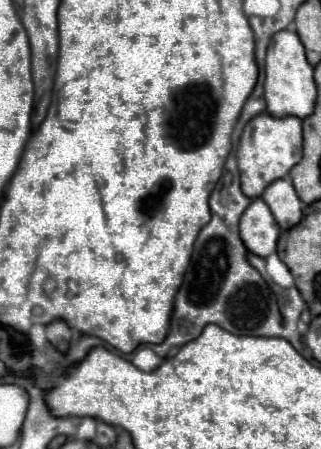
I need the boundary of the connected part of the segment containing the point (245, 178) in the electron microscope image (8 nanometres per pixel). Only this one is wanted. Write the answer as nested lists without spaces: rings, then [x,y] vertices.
[[[270,113],[256,115],[256,119],[248,121],[236,151],[242,193],[250,199],[258,199],[264,189],[276,181],[284,179],[290,169],[302,159],[302,121],[298,117],[272,117]]]

